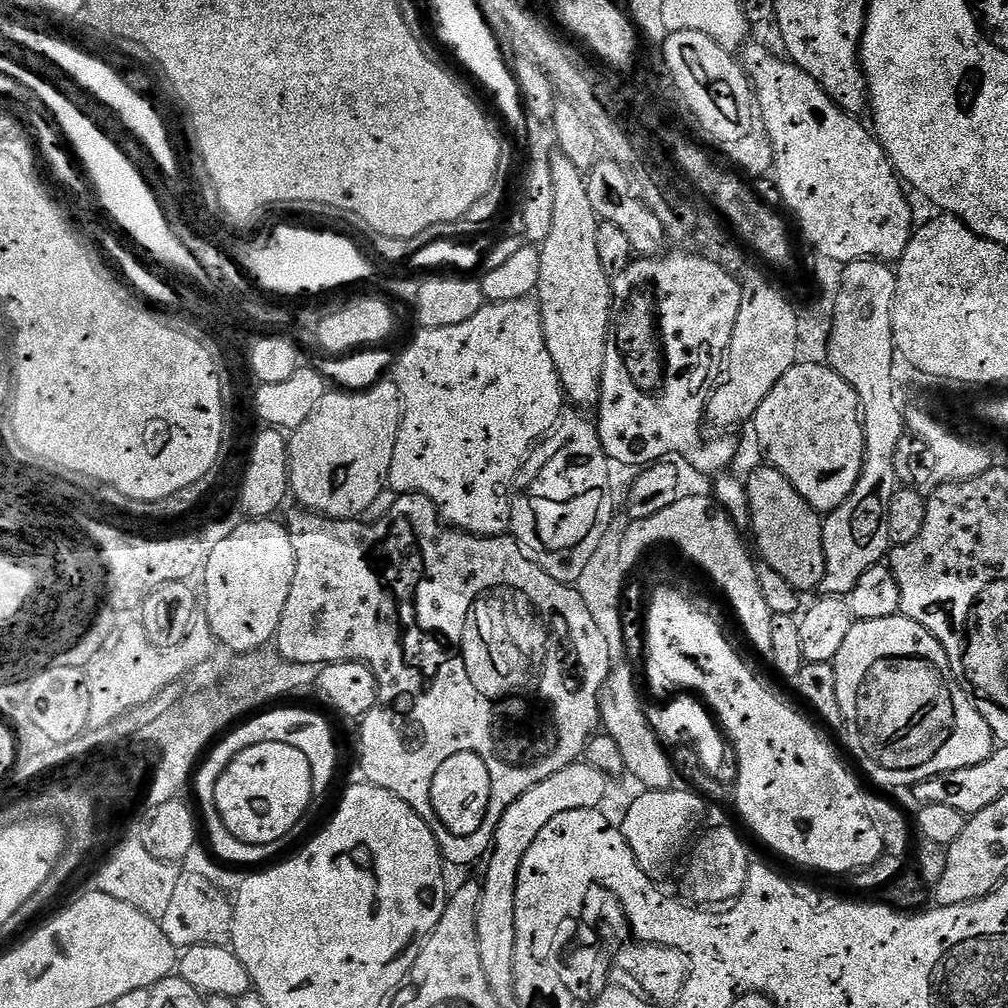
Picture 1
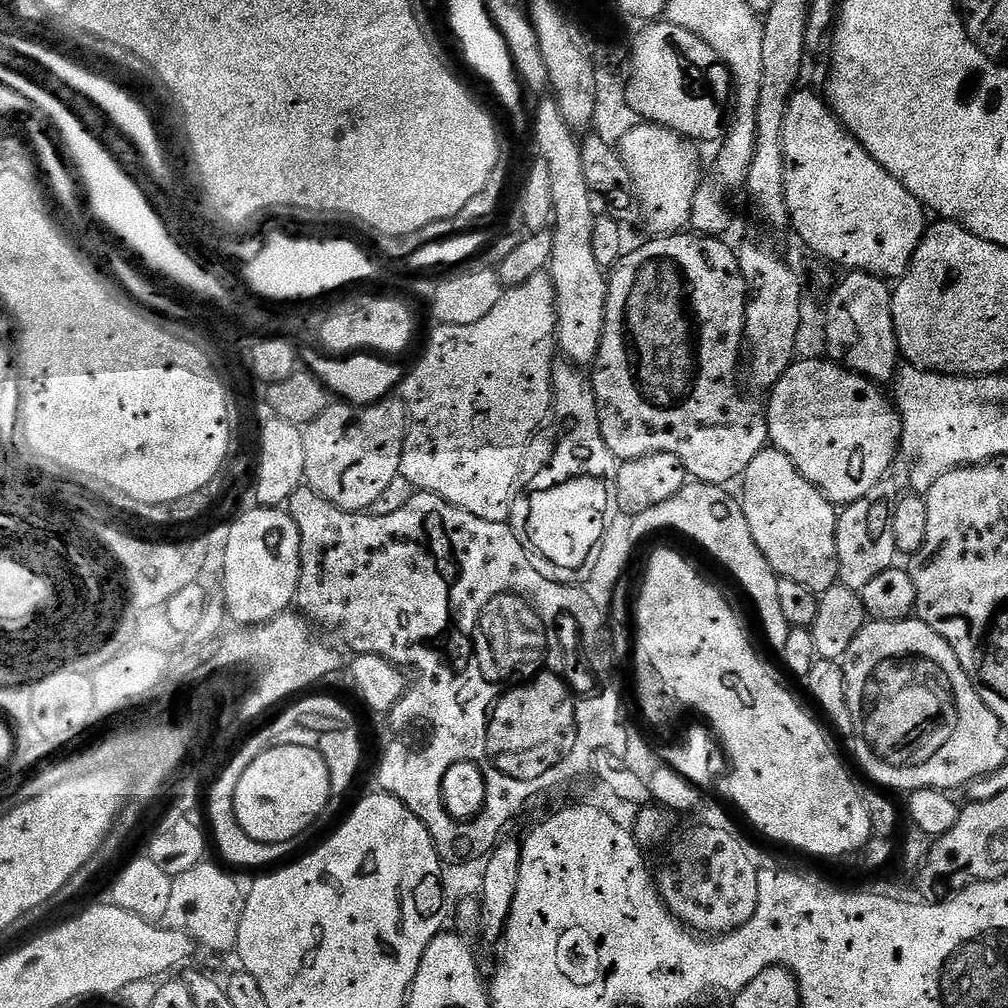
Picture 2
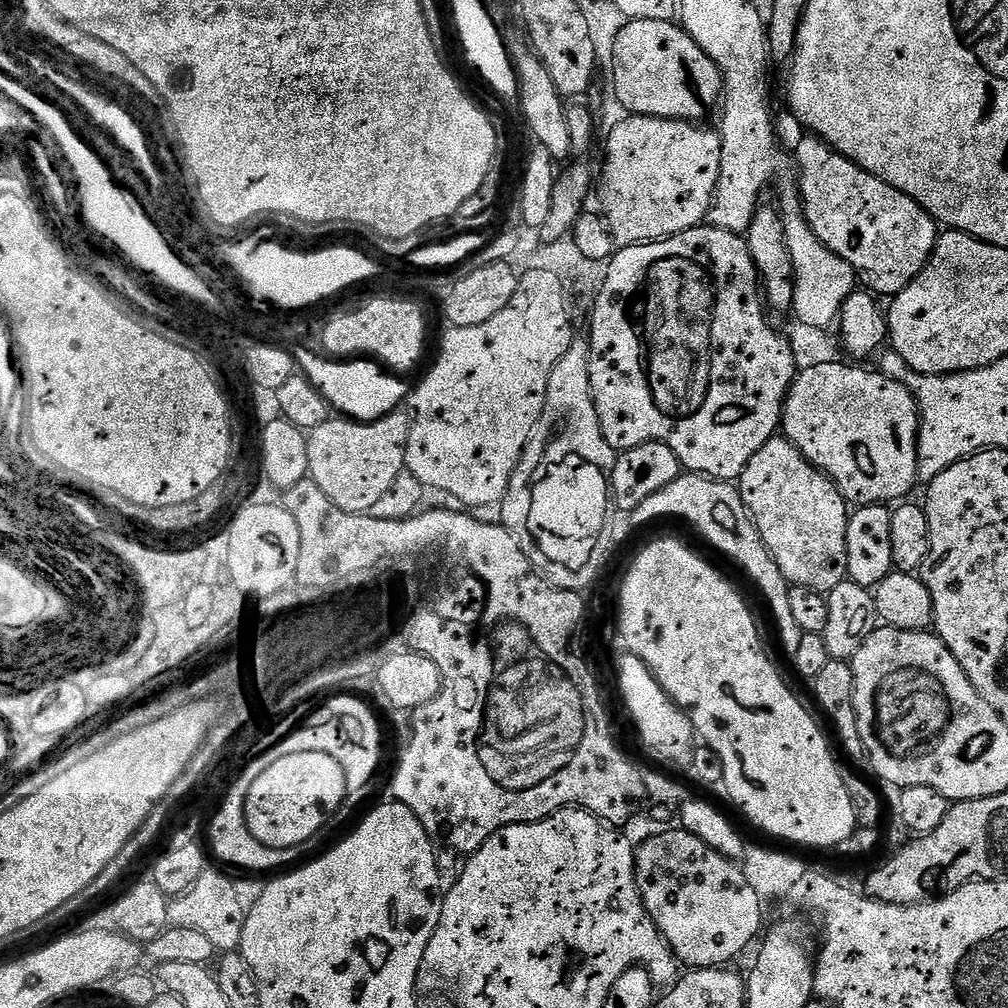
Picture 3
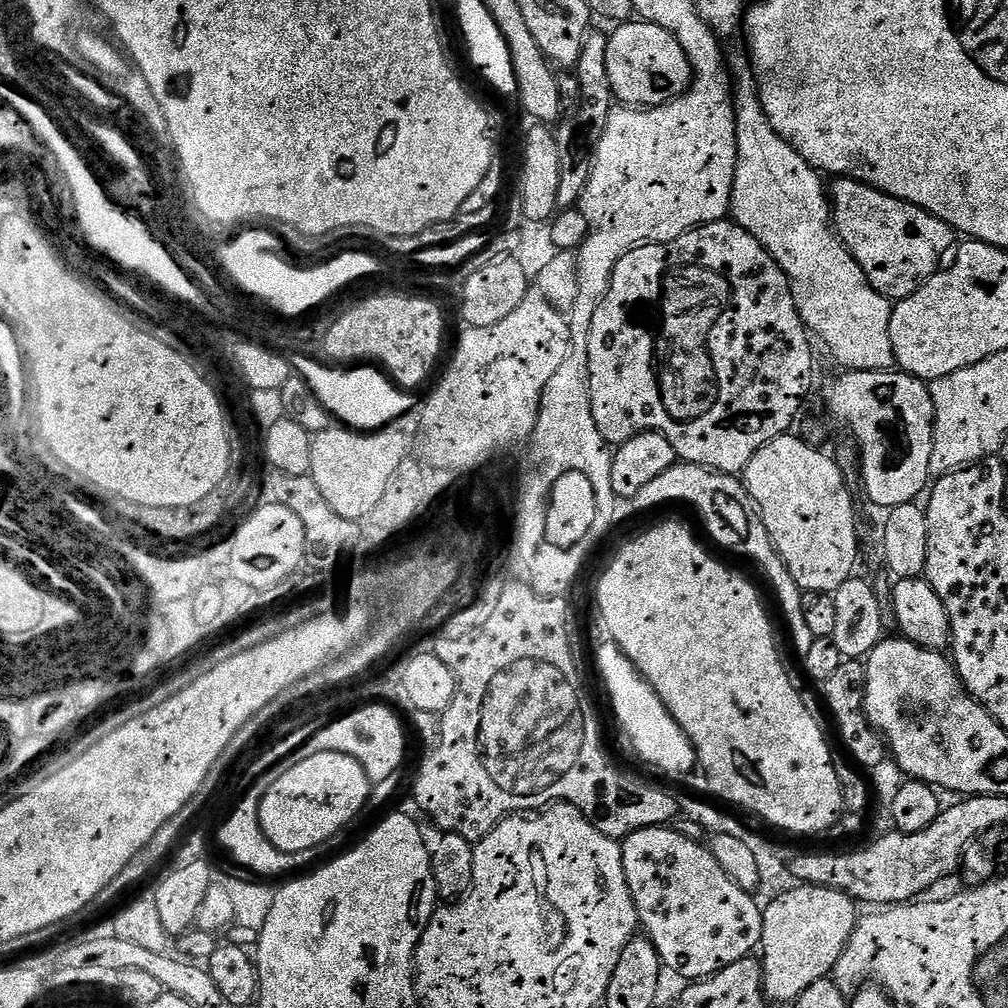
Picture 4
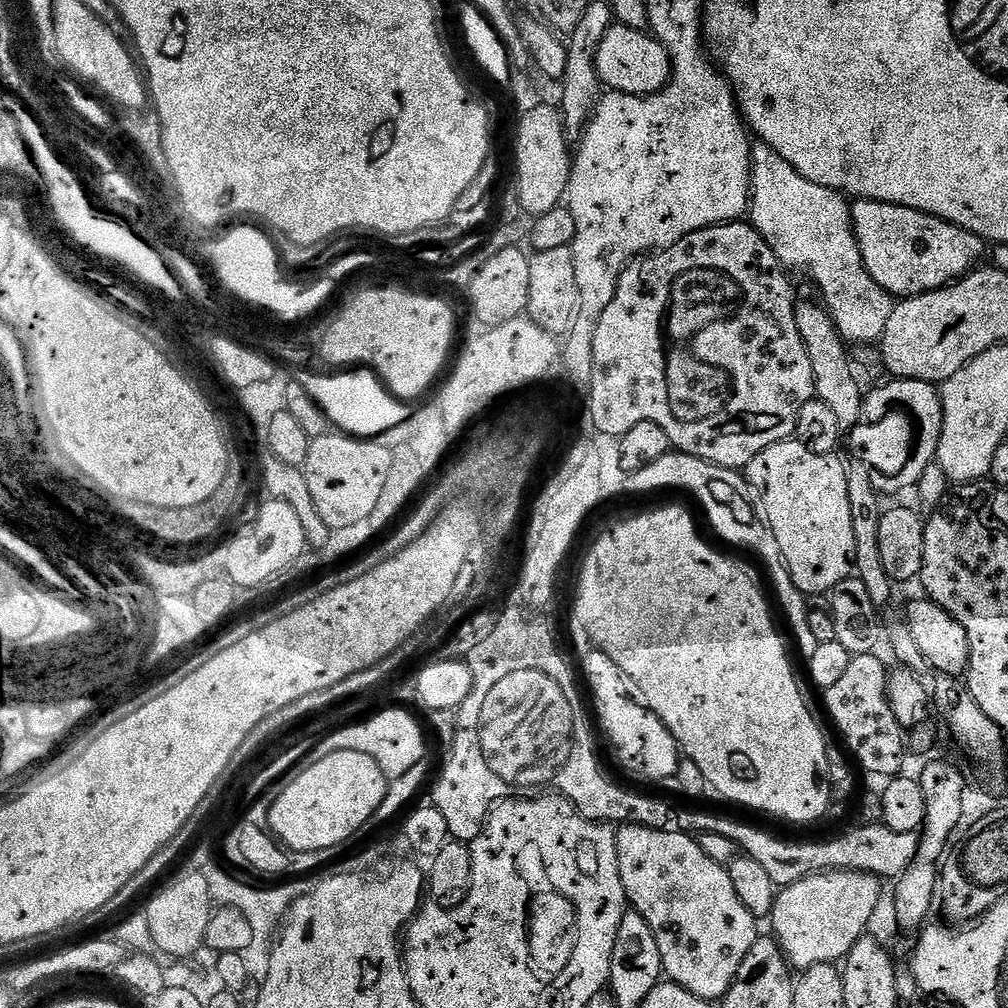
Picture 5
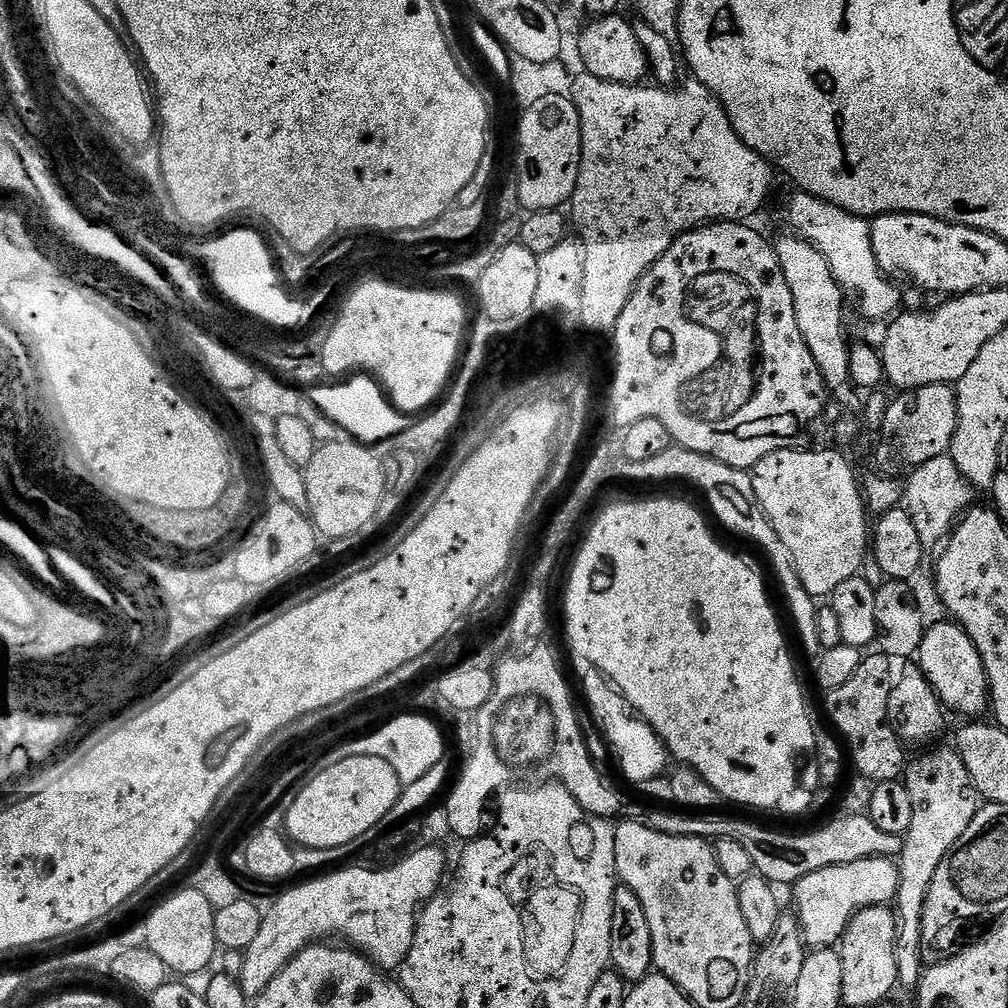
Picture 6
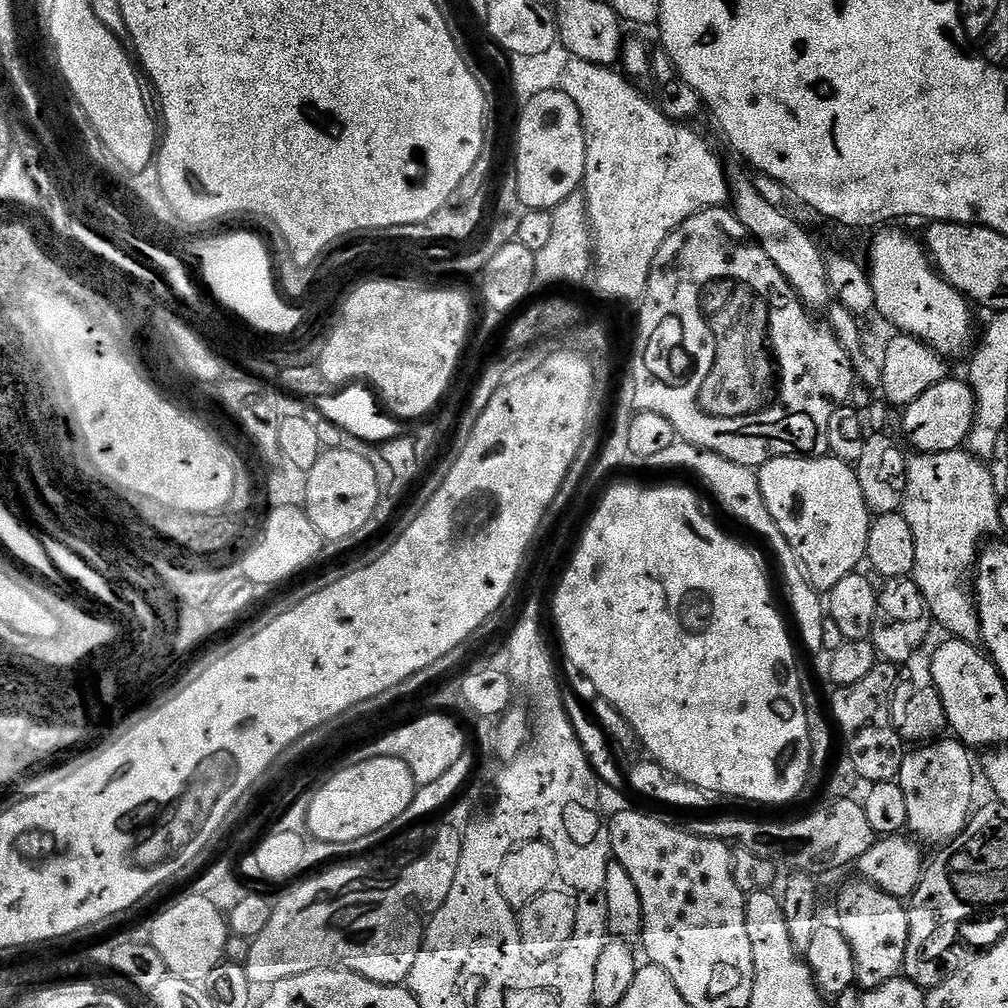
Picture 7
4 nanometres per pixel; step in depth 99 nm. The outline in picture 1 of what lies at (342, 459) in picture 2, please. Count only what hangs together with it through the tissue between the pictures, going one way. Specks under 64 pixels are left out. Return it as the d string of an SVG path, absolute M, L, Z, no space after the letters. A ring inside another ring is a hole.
M381 378L364 391L329 390L318 402L314 414L302 422L288 440L288 483L293 497L297 496L303 507L332 516L336 520L363 517L366 506L378 498L385 488L394 462L394 446L398 442L402 405L395 379Z

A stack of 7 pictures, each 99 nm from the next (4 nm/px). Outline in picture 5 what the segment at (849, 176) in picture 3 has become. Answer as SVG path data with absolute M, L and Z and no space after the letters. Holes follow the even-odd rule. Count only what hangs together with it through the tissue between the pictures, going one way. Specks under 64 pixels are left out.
M857 199L852 204L852 228L856 231L868 273L874 278L874 282L878 282L878 286L882 286L882 290L886 290L893 298L921 296L956 283L983 261L980 259L983 258L986 248L985 241L979 236L954 226L942 218L910 210L906 206L880 204L877 200Z

